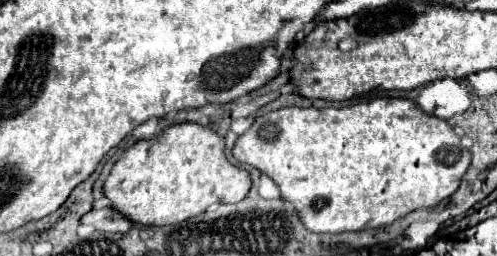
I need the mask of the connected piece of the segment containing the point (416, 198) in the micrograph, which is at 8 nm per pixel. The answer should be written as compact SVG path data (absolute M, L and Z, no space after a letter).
M376 98L368 104L344 108L280 108L262 114L238 136L232 154L270 176L284 200L294 204L298 218L310 232L348 232L388 226L406 214L432 208L458 190L462 176L470 166L470 150L462 146L456 130L440 118L422 112L404 98Z

